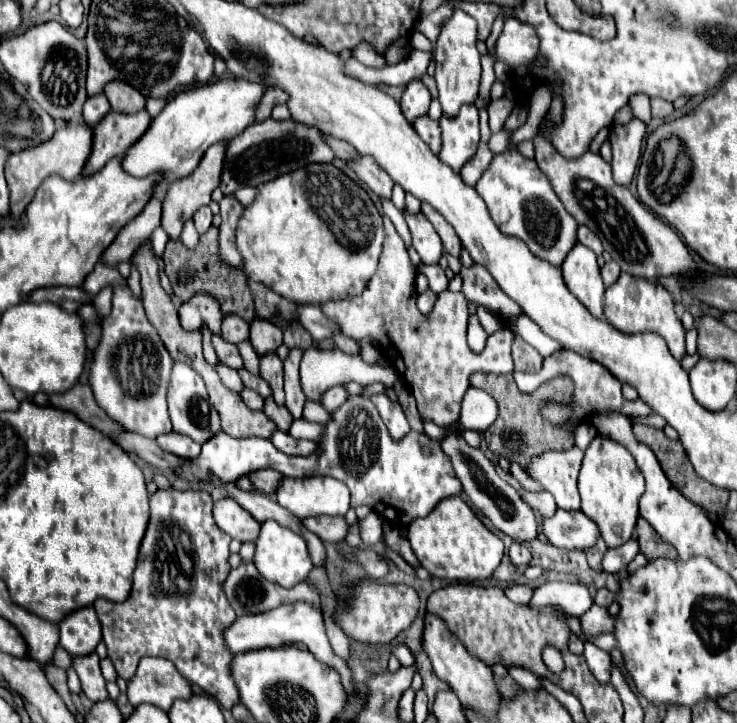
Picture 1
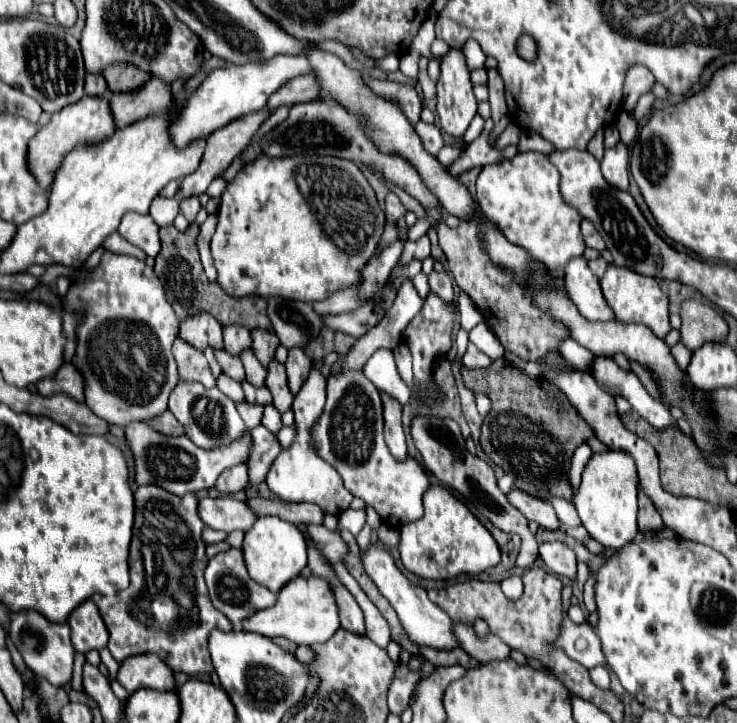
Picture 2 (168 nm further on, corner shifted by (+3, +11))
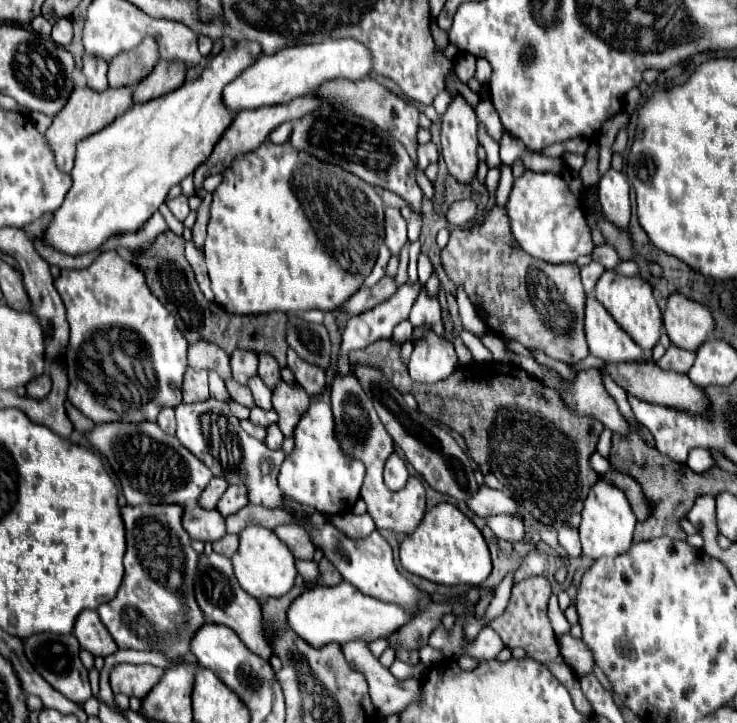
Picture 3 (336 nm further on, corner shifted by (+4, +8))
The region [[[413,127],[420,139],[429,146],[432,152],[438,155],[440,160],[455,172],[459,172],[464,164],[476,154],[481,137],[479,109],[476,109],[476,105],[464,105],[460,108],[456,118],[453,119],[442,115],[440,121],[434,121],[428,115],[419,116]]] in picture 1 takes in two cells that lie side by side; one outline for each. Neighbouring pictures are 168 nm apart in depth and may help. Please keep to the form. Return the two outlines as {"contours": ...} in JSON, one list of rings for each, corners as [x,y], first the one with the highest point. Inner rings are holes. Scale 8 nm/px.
{"contours":[[[[464,105],[456,118],[449,119],[442,115],[439,124],[443,144],[438,157],[449,168],[459,172],[476,154],[479,145],[479,109],[476,109],[476,105]]],[[[428,115],[419,116],[413,127],[420,139],[429,146],[434,154],[438,155],[441,152],[441,144],[443,144],[439,121],[431,120]]]]}

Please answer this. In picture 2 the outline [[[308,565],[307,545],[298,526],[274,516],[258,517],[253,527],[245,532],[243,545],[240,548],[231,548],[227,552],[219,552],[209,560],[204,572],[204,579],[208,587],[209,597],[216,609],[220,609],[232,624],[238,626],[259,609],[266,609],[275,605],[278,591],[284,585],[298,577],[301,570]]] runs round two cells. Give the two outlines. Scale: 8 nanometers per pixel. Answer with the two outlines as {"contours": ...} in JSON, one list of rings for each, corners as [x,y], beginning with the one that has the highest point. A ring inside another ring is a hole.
{"contours":[[[[258,517],[253,527],[245,532],[240,548],[250,577],[273,592],[278,592],[288,581],[300,576],[301,570],[308,565],[307,545],[300,529],[280,517]]],[[[231,548],[227,552],[219,552],[212,557],[205,569],[204,579],[215,608],[220,609],[236,626],[259,609],[275,605],[278,599],[278,592],[273,592],[268,586],[261,585],[250,577],[241,548]]]]}

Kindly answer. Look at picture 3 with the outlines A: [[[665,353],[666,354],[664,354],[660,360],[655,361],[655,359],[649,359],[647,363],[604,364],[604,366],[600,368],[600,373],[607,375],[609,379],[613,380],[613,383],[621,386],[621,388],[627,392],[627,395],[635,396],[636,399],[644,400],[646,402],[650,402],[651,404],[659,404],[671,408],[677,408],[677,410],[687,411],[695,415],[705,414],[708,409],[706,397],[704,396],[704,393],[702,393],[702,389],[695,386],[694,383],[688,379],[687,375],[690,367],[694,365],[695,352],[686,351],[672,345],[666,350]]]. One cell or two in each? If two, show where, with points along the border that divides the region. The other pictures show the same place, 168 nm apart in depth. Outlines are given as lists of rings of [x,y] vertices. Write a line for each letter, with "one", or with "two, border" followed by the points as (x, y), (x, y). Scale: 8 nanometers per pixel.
A: two, border (657, 361), (656, 364), (664, 370), (686, 374)

